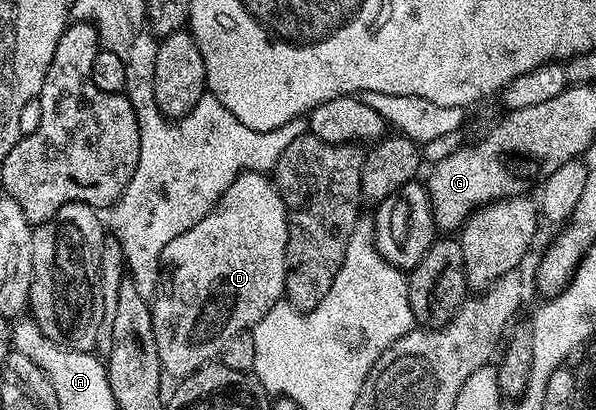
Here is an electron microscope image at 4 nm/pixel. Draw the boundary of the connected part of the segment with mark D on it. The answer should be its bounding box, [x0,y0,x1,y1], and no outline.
[151,173,289,379]

